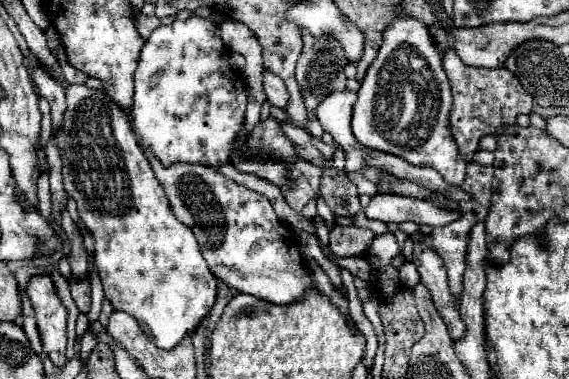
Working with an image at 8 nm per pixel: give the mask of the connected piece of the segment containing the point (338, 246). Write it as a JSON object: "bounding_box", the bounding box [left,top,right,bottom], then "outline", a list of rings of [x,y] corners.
{"bounding_box":[330,225,374,257],"outline":[[[336,225],[330,231],[330,249],[336,257],[352,257],[362,255],[370,249],[374,233],[370,229],[362,229],[356,225],[340,227]]]}

